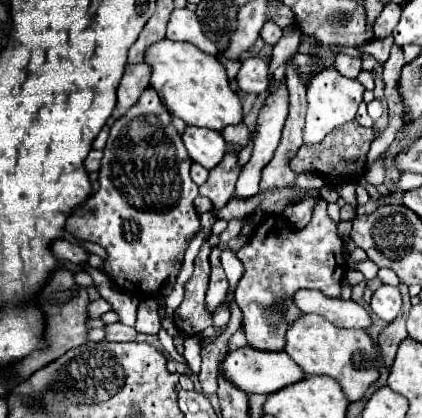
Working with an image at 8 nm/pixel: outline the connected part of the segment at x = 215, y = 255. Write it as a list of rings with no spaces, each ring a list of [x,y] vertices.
[[[212,248],[210,266],[212,266],[212,274],[210,274],[210,288],[208,288],[208,294],[206,294],[206,308],[210,312],[214,312],[214,308],[218,304],[222,304],[226,294],[228,294],[226,274],[224,274],[222,264],[220,264],[220,248]]]

